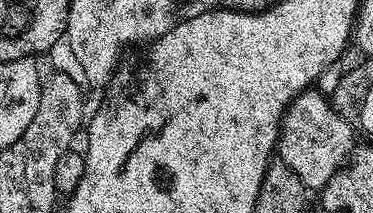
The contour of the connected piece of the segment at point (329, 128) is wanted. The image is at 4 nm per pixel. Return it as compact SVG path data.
M317 89L304 91L289 103L280 122L280 141L278 144L279 162L290 165L294 173L303 181L305 188L322 189L340 168L348 162L352 154L354 128L347 119L342 118L332 100Z

